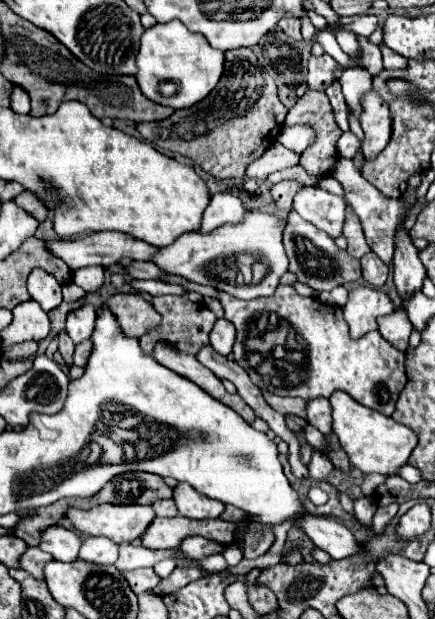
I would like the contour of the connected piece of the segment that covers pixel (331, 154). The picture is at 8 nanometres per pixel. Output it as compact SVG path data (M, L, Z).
M308 90L302 98L298 98L298 102L288 110L286 114L286 120L284 120L286 126L294 126L294 124L310 124L316 132L316 138L314 142L300 154L300 166L310 174L310 176L328 176L334 172L336 168L336 162L338 162L338 150L336 150L336 142L338 138L342 136L334 116L332 116L332 106L328 104L328 96L324 92L314 92L314 90Z

